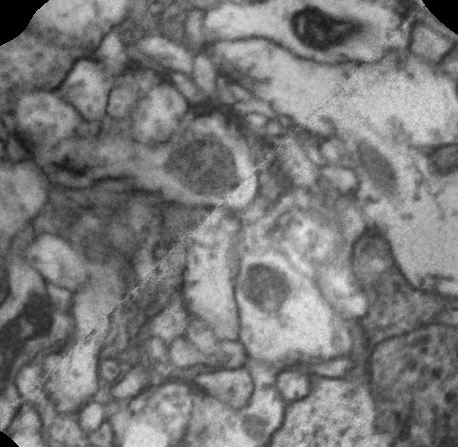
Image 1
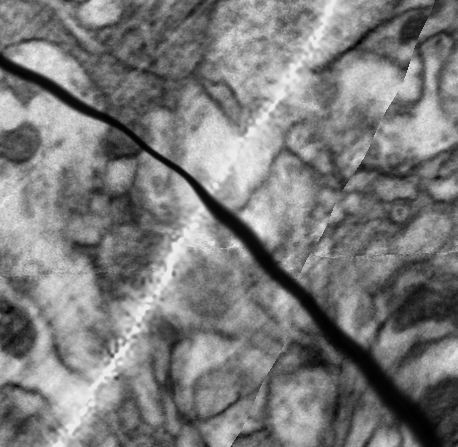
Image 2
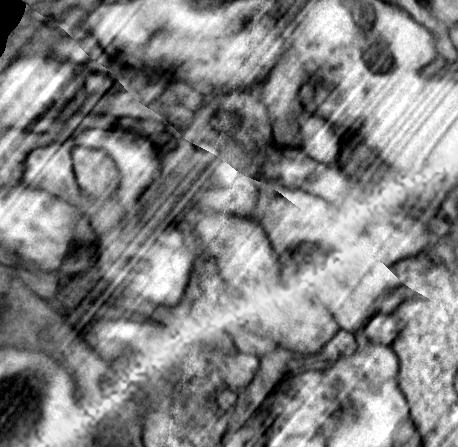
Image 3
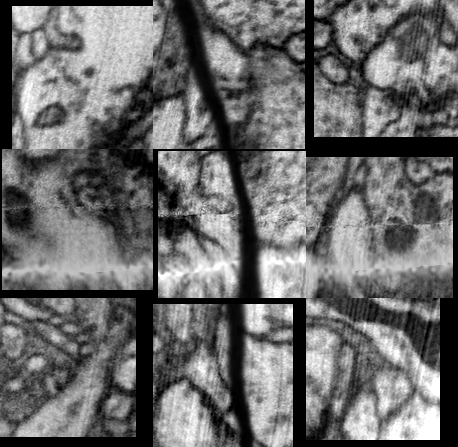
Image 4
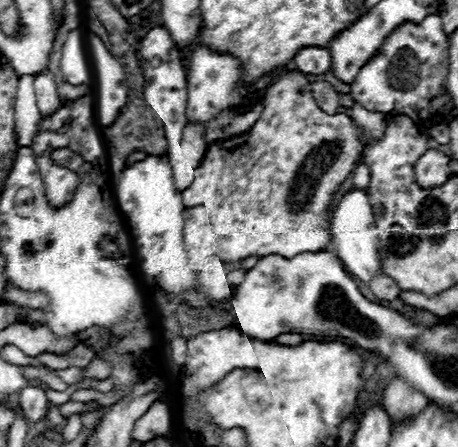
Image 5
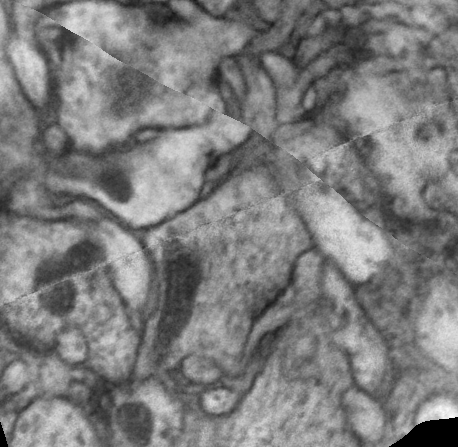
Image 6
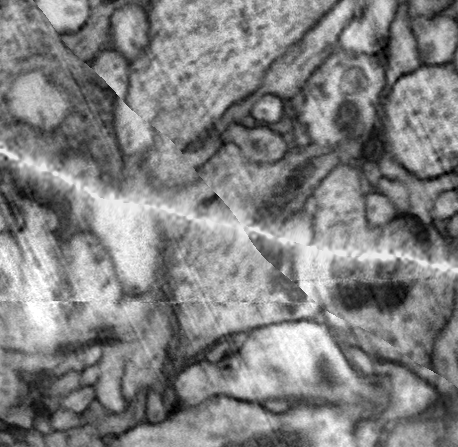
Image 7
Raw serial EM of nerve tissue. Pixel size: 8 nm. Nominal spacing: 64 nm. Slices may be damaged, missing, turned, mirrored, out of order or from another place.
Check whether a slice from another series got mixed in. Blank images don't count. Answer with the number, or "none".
none

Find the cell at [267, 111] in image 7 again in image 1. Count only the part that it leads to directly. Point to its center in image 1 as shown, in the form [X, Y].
[293, 384]

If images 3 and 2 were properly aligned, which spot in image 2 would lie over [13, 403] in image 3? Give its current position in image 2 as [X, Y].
[442, 411]

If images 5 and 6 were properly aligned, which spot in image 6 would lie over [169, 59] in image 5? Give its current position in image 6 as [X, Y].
[347, 357]

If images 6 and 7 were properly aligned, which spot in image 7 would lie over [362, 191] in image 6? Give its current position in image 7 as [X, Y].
[79, 249]

